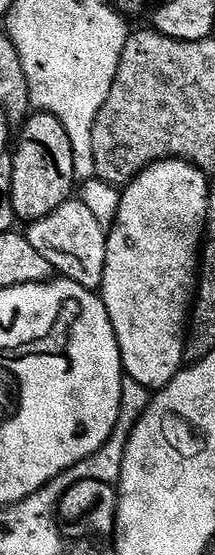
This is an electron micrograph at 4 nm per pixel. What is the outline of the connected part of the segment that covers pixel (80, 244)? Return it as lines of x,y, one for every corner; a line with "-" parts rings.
70,198
59,210
47,214
47,218
39,218
28,225
27,235
31,246
51,262
54,273
60,274
66,280
79,282
84,288
100,289
107,262
107,230
83,206
79,198

